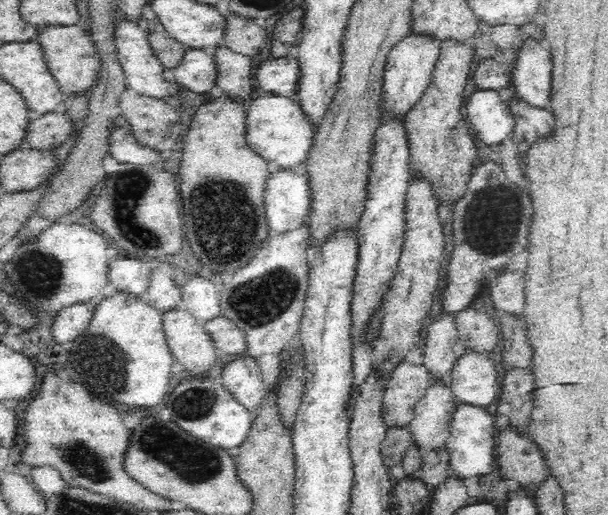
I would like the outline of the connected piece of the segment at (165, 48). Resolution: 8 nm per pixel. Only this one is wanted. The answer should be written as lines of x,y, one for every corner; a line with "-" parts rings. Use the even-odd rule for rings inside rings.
157,16
148,21
144,29
151,42
151,49
155,50
156,57
160,58
164,67
175,68
183,61
187,47
167,32

